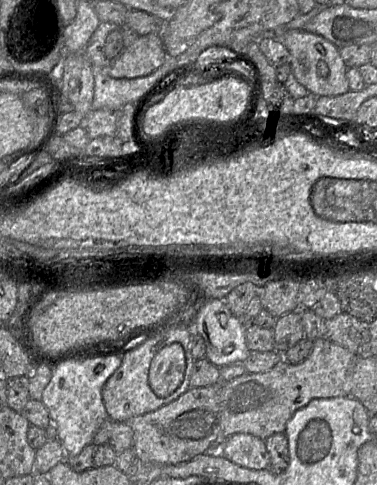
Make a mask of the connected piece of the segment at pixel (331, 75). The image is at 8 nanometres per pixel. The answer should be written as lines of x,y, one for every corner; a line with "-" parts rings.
282,29
279,37
290,53
291,72
297,81
314,96
337,96
347,93
347,65
343,61
340,48
324,37
303,29

